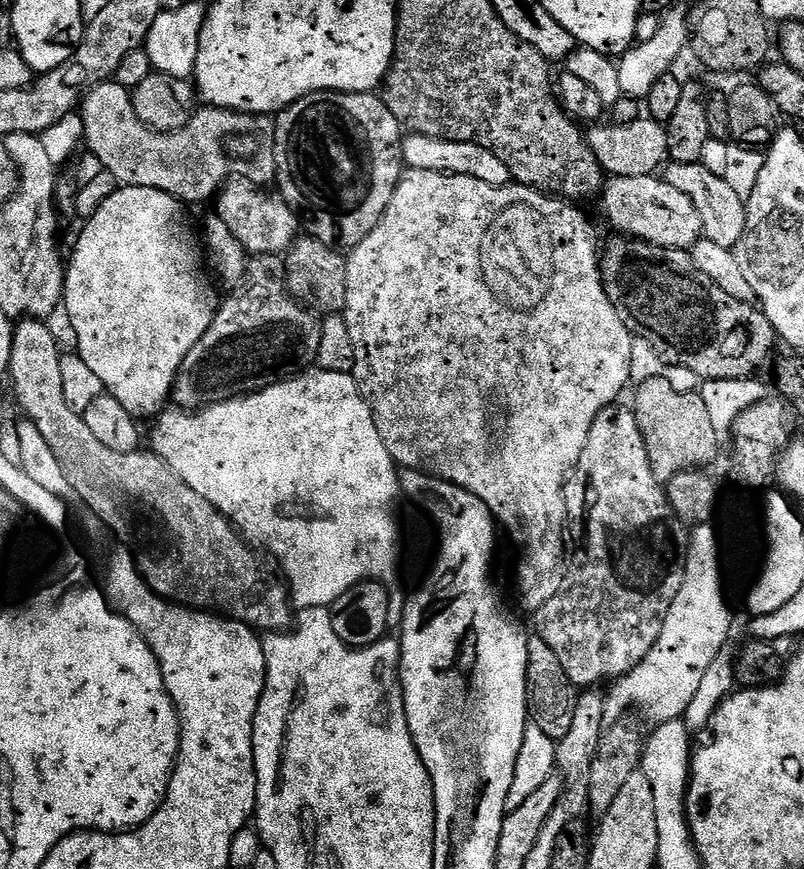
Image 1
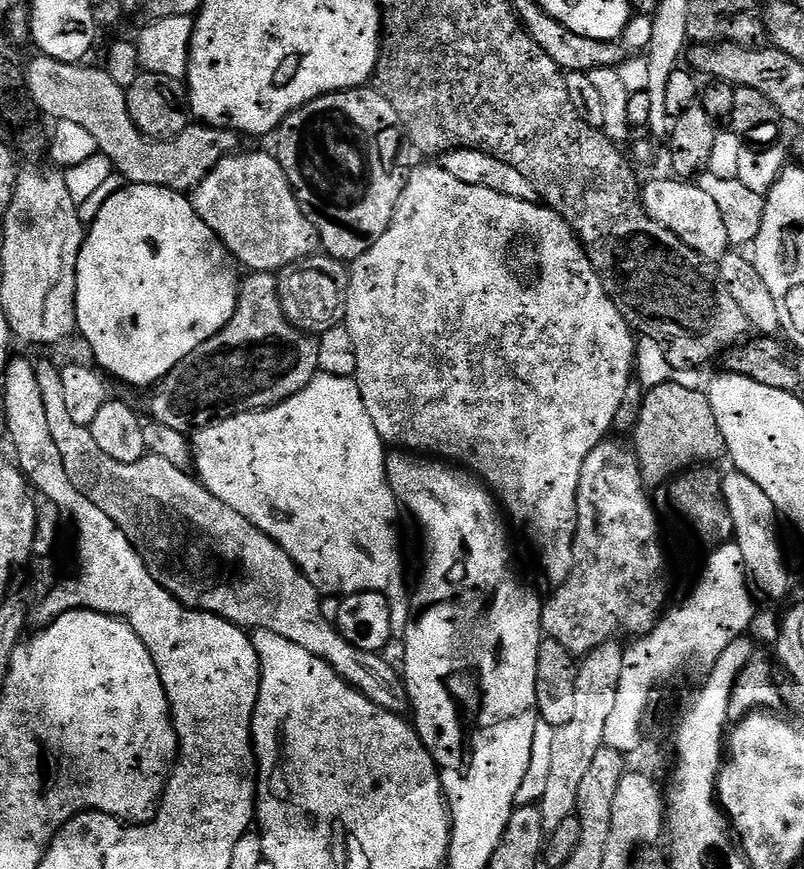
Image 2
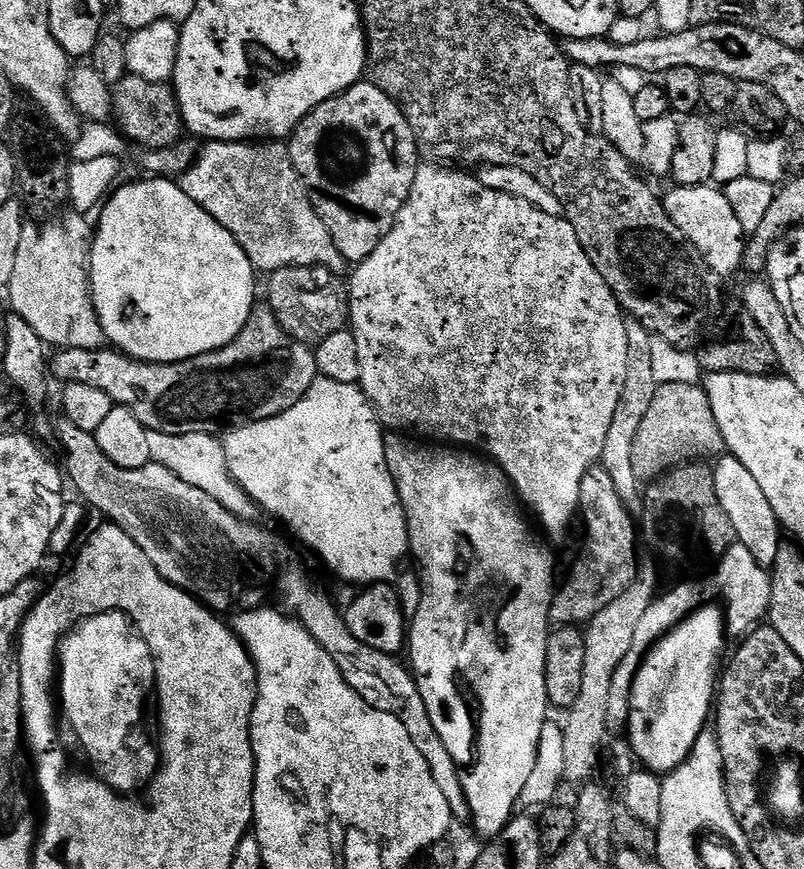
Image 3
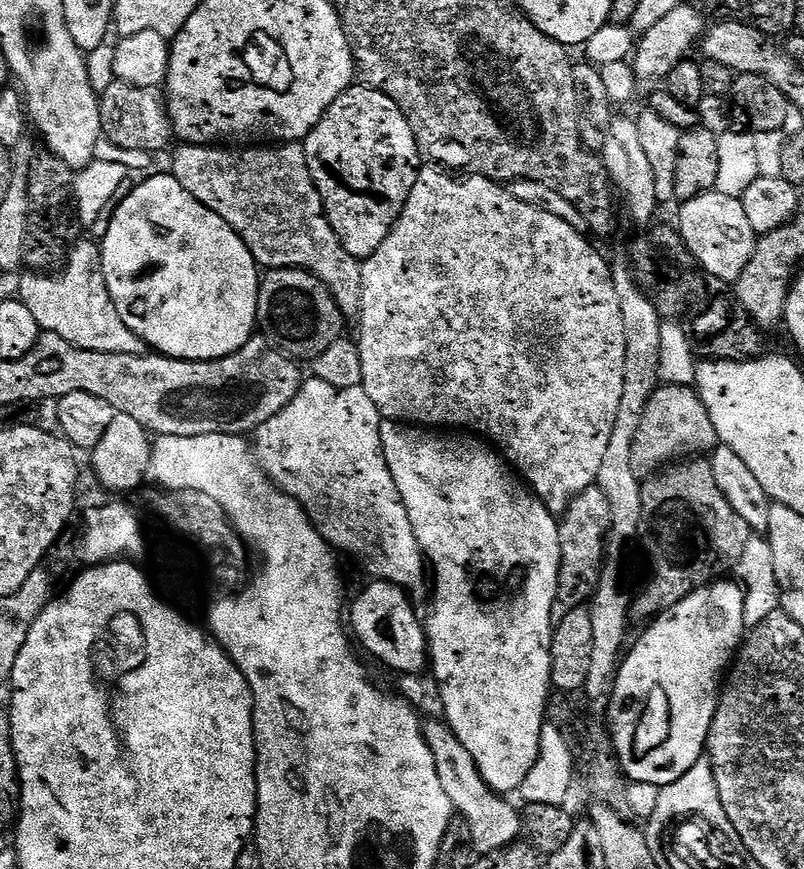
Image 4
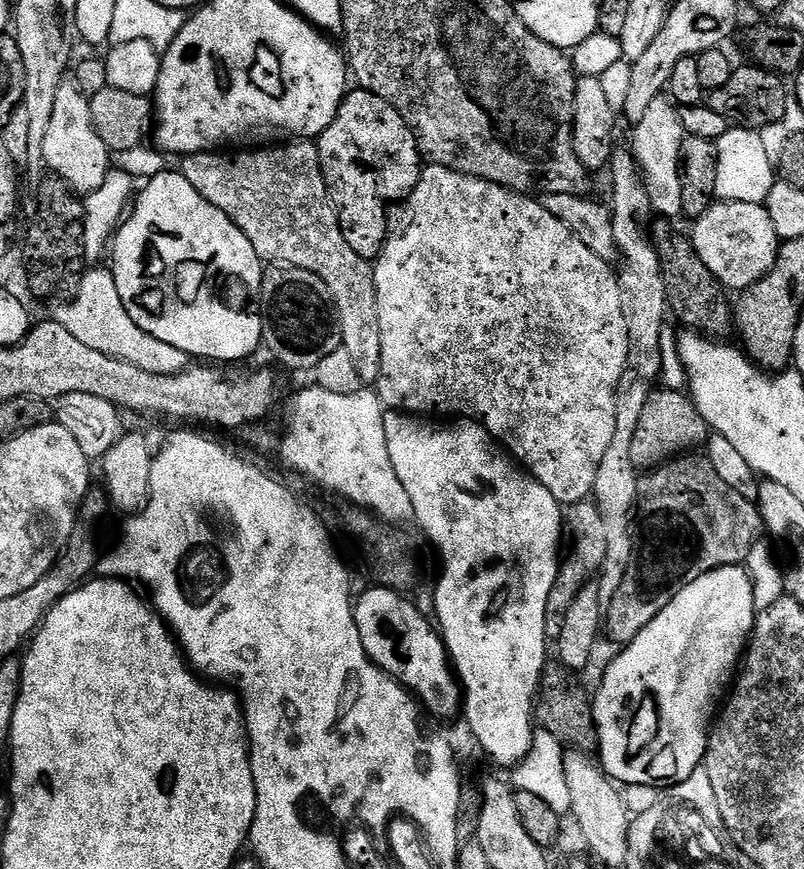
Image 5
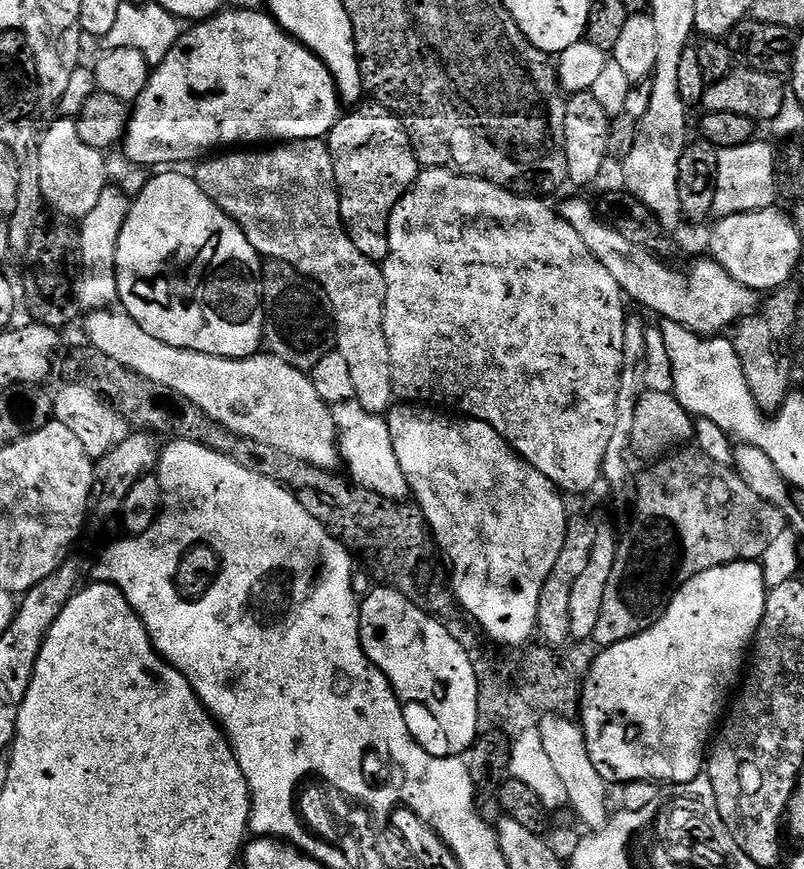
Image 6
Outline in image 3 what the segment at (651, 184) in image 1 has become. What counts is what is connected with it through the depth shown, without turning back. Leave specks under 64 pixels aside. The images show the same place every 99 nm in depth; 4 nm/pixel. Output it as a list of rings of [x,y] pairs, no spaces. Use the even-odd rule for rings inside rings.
[[[716,186],[703,188],[671,189],[669,196],[663,197],[666,214],[678,226],[678,230],[691,242],[696,253],[704,259],[711,272],[721,278],[727,278],[731,272],[740,272],[744,262],[744,245],[746,233],[744,227],[738,222],[734,208],[724,197],[723,191]]]

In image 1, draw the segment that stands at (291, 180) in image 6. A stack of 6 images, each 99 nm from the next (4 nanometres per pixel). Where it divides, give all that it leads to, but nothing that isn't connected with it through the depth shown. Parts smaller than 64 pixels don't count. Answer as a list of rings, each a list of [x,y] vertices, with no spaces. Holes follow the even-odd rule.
[[[232,182],[219,193],[215,201],[215,215],[230,226],[230,234],[238,238],[245,252],[252,256],[280,256],[298,239],[298,217],[279,195],[267,196],[267,191],[247,182]]]

